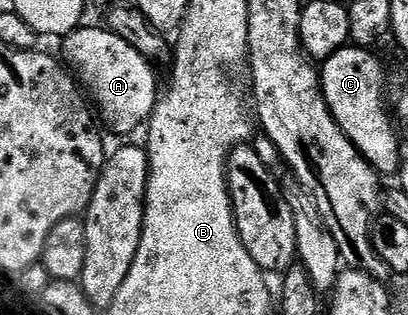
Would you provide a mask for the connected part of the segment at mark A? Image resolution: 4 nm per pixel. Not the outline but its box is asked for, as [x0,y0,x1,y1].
[61,26,160,136]

